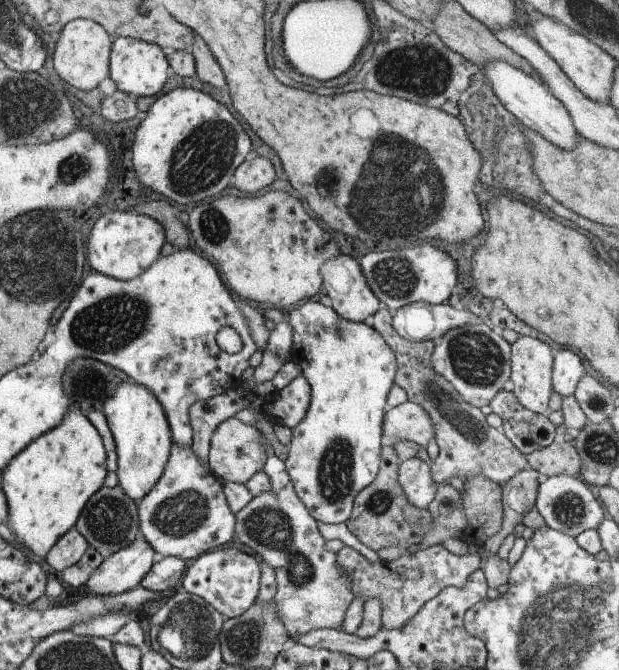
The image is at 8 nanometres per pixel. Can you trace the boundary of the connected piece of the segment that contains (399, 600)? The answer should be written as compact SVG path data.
M444 544L422 548L412 554L402 554L400 558L391 561L372 562L349 546L341 548L336 556L339 557L339 565L350 576L355 598L360 596L364 602L372 598L380 600L383 628L386 630L402 628L424 604L438 596L443 588L451 586L462 588L470 576L482 568L483 563L477 552L458 556L451 553Z

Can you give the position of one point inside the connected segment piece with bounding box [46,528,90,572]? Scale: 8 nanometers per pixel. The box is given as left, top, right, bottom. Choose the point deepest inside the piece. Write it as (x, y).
(71, 547)

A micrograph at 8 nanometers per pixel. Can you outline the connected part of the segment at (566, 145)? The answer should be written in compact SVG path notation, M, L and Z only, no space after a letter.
M494 60L482 69L492 90L503 102L504 106L520 120L521 124L543 136L552 144L564 150L574 150L580 144L580 135L575 128L575 122L567 110L567 106L556 97L551 89L538 78L528 76L528 73L514 68L511 64Z

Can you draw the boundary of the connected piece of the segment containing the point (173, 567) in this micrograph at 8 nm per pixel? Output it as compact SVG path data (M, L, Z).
M167 556L155 562L142 579L142 586L152 592L168 592L178 588L183 580L186 561L175 556Z

